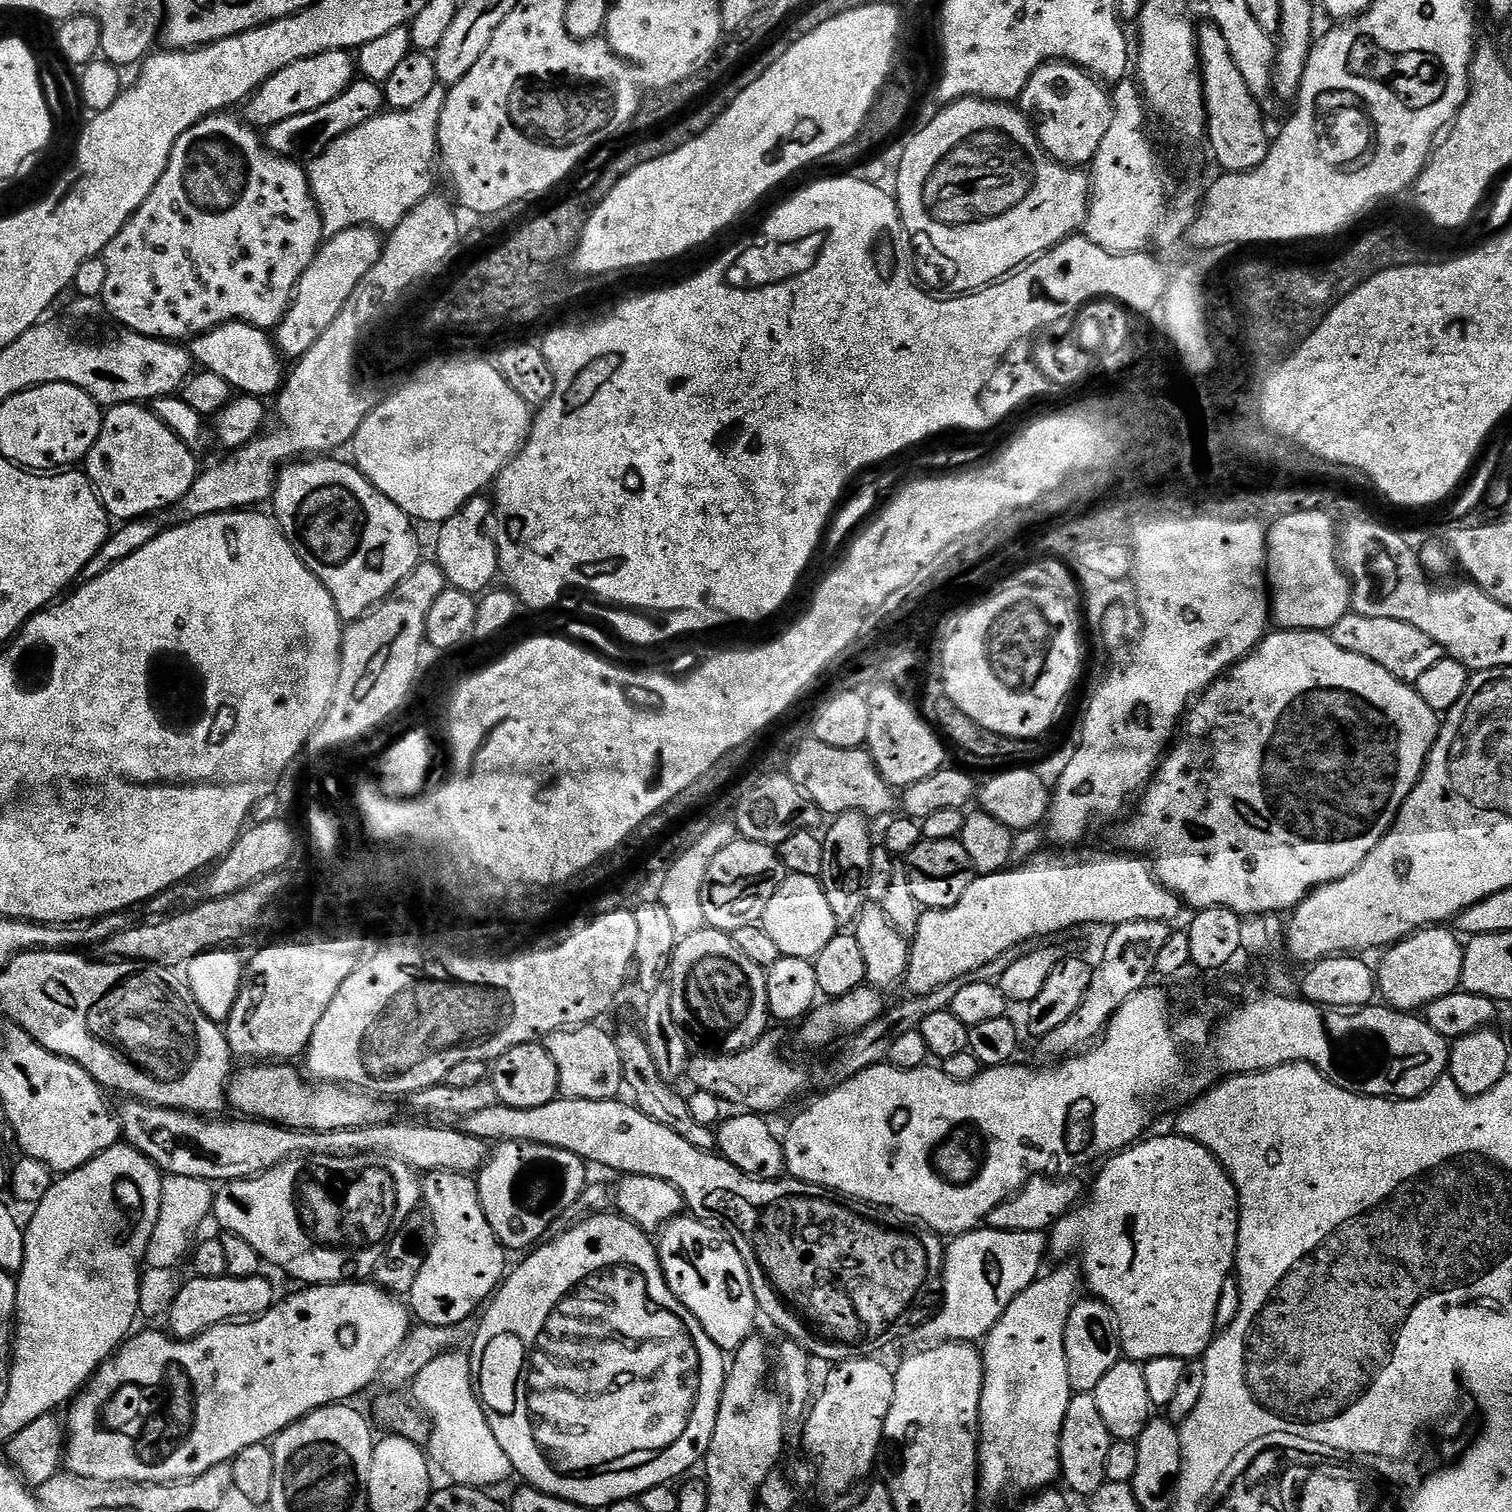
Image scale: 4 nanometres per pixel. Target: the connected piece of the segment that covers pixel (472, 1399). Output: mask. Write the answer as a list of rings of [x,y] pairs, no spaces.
[[[467,1351],[447,1352],[434,1358],[434,1362],[425,1366],[422,1374],[418,1374],[412,1381],[411,1392],[411,1399],[432,1422],[432,1436],[426,1445],[431,1463],[439,1471],[441,1468],[452,1479],[449,1481],[453,1485],[492,1490],[495,1484],[513,1475],[512,1463],[506,1450],[498,1446],[498,1438],[494,1438],[494,1430],[490,1430]]]

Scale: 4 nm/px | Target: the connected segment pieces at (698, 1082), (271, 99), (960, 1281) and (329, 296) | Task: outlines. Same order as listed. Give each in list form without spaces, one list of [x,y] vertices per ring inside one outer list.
[[[774,1028],[740,1052],[693,1055],[688,1061],[686,1076],[692,1079],[693,1089],[714,1094],[722,1102],[741,1104],[740,1108],[749,1113],[776,1112],[804,1088],[804,1072],[780,1053],[783,1046],[784,1038]]]
[[[347,51],[323,52],[278,70],[278,74],[274,74],[248,97],[243,105],[243,119],[259,129],[267,130],[286,118],[294,118],[294,114],[306,114],[310,110],[318,110],[318,106],[326,106],[326,102],[334,102],[334,98],[345,92],[358,76],[353,57],[351,60],[348,56],[351,55]]]
[[[981,1226],[975,1232],[964,1232],[947,1245],[944,1253],[942,1285],[944,1301],[940,1304],[940,1313],[924,1328],[925,1341],[928,1342],[980,1342],[988,1332],[1006,1314],[1006,1306],[1014,1302],[1022,1290],[1026,1290],[1041,1275],[1044,1255],[1050,1252],[1050,1240],[1040,1232],[1003,1232],[1003,1227]]]
[[[361,226],[347,228],[338,234],[328,236],[321,244],[314,262],[302,274],[296,287],[296,294],[288,312],[280,319],[274,329],[277,348],[285,357],[299,358],[304,356],[336,318],[354,293],[355,287],[362,282],[368,271],[381,257],[382,236],[377,229]]]

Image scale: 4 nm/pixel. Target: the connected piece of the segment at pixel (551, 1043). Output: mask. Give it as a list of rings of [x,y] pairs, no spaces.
[[[600,1026],[562,1028],[546,1037],[545,1048],[553,1058],[559,1072],[559,1090],[562,1098],[580,1100],[611,1100],[624,1086],[624,1071],[616,1041],[607,1036]]]

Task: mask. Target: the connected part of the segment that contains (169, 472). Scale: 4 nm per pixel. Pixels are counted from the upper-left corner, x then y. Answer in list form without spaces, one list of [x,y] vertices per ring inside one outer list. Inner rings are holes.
[[[137,402],[134,404],[116,404],[112,408],[107,409],[103,413],[102,419],[100,421],[100,437],[94,442],[94,446],[88,451],[86,457],[86,475],[89,480],[92,481],[96,486],[96,493],[100,495],[100,500],[104,504],[104,509],[107,510],[109,517],[113,521],[117,522],[127,522],[132,520],[137,520],[140,517],[151,517],[153,514],[160,514],[165,508],[165,510],[171,509],[178,503],[183,496],[186,494],[186,490],[190,490],[190,486],[196,481],[198,475],[198,467],[196,468],[197,457],[194,455],[192,449],[187,448],[187,446],[180,441],[178,434],[170,426],[166,426],[166,422],[162,422],[156,413],[152,411],[151,407],[145,406],[143,403]]]

